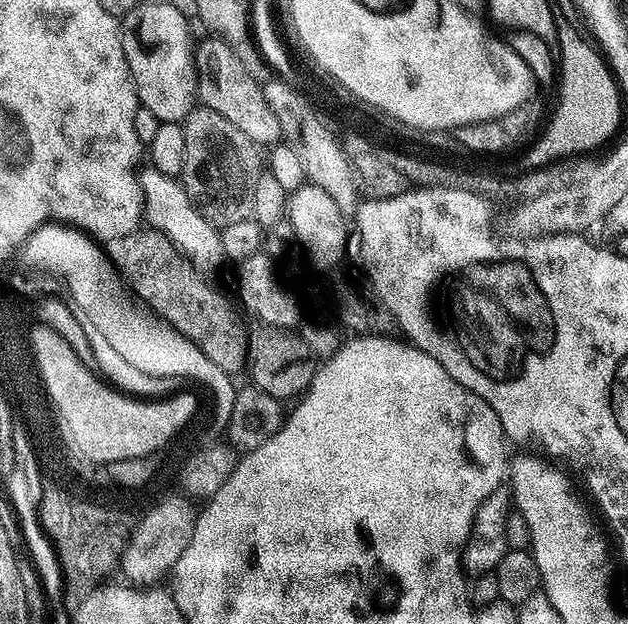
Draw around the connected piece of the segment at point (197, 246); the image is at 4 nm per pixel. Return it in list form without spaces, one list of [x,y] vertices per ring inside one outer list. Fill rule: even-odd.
[[[145,167],[140,170],[139,180],[143,217],[148,228],[161,232],[202,275],[210,275],[220,265],[226,264],[220,232],[193,206],[191,199],[185,194],[185,186],[178,178],[168,177],[163,175],[163,171]]]

